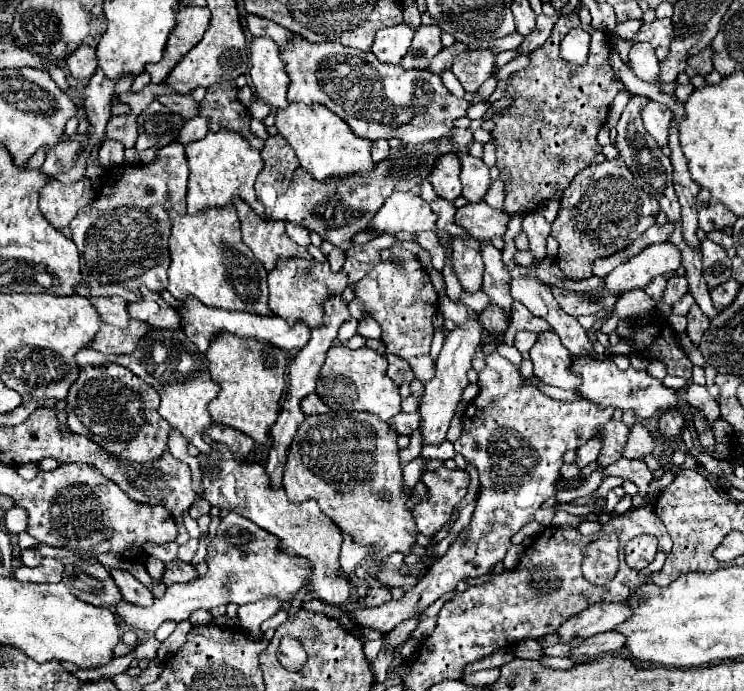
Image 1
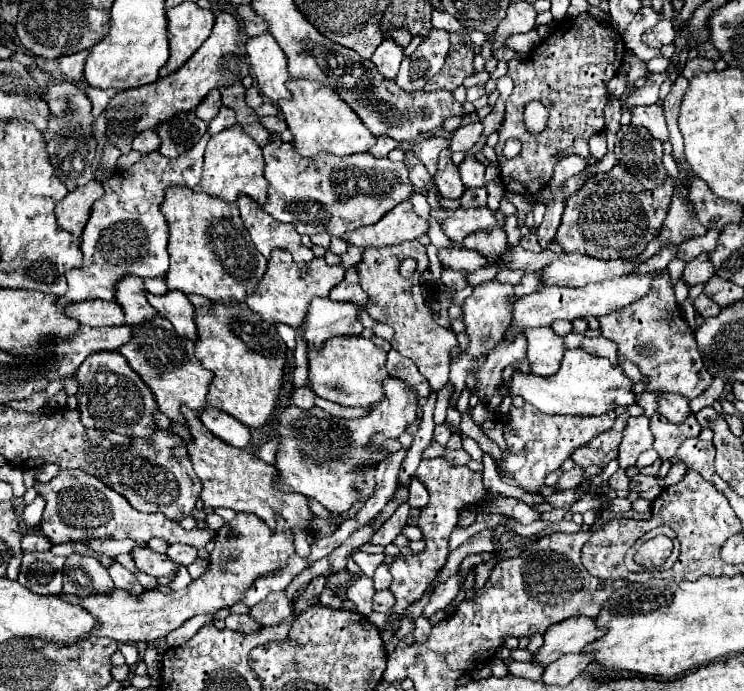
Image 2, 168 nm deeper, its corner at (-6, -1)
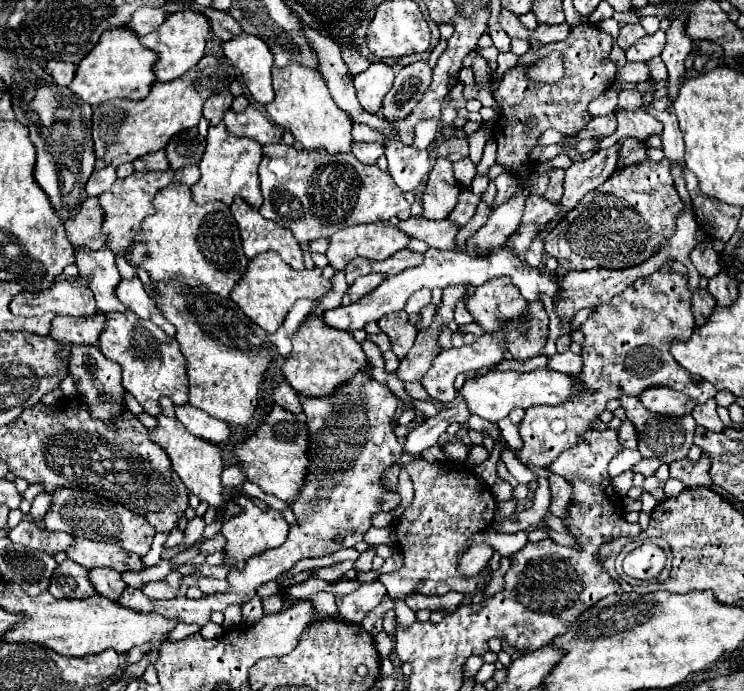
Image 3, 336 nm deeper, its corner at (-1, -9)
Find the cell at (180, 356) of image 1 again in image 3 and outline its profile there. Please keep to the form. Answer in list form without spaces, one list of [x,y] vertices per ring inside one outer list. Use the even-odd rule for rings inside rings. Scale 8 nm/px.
[[[108,312],[106,328],[100,334],[100,350],[106,358],[122,366],[122,384],[124,388],[144,406],[150,416],[160,416],[160,396],[168,396],[174,404],[188,404],[188,374],[186,374],[186,356],[182,356],[178,342],[172,336],[166,336],[156,324],[138,318],[134,312]]]

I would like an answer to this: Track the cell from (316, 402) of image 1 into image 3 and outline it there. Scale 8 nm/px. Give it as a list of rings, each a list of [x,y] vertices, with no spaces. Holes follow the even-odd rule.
[[[280,384],[274,390],[274,400],[278,406],[282,406],[284,410],[292,412],[292,414],[300,414],[302,412],[302,404],[300,404],[300,396],[298,392],[290,386],[290,384]]]

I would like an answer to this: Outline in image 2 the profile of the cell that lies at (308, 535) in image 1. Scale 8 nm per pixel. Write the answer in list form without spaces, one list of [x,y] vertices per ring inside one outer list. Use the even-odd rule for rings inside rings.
[[[181,406],[181,414],[185,416],[187,424],[189,424],[189,434],[191,440],[187,444],[187,452],[189,452],[189,460],[195,468],[195,474],[199,476],[203,490],[201,490],[201,500],[205,506],[217,508],[231,508],[233,512],[249,512],[259,516],[265,524],[269,524],[271,528],[275,526],[275,514],[283,514],[283,518],[287,520],[287,524],[293,526],[305,526],[311,520],[311,510],[309,510],[309,498],[295,494],[295,492],[281,492],[277,488],[273,488],[273,482],[277,480],[275,468],[271,464],[261,462],[259,458],[251,456],[245,450],[239,450],[223,440],[219,440],[217,436],[213,436],[197,418],[197,412],[193,412],[187,406]]]

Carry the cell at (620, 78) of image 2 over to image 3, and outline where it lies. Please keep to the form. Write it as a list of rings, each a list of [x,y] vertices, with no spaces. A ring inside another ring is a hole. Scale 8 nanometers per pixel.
[[[628,62],[626,66],[622,66],[622,68],[618,70],[614,88],[620,90],[618,82],[636,82],[636,84],[640,84],[640,82],[644,82],[644,80],[648,80],[648,78],[650,78],[650,74],[648,74],[648,68],[646,68],[644,62]]]

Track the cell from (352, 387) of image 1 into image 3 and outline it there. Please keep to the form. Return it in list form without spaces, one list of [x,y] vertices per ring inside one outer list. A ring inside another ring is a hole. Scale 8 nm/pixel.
[[[320,316],[308,318],[292,336],[292,342],[294,342],[294,350],[284,362],[284,376],[288,384],[302,396],[310,396],[310,398],[332,396],[358,372],[364,372],[368,378],[372,378],[370,372],[372,364],[364,354],[362,346],[354,340],[354,336],[350,332],[328,328]]]

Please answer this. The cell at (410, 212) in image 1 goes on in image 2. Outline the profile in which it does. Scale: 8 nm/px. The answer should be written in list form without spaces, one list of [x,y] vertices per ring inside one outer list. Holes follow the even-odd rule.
[[[407,200],[391,208],[377,224],[347,232],[345,242],[359,248],[369,248],[369,246],[381,248],[381,246],[401,244],[405,240],[417,240],[419,236],[427,234],[427,230],[429,222],[425,218],[419,218],[413,212],[411,202]]]

